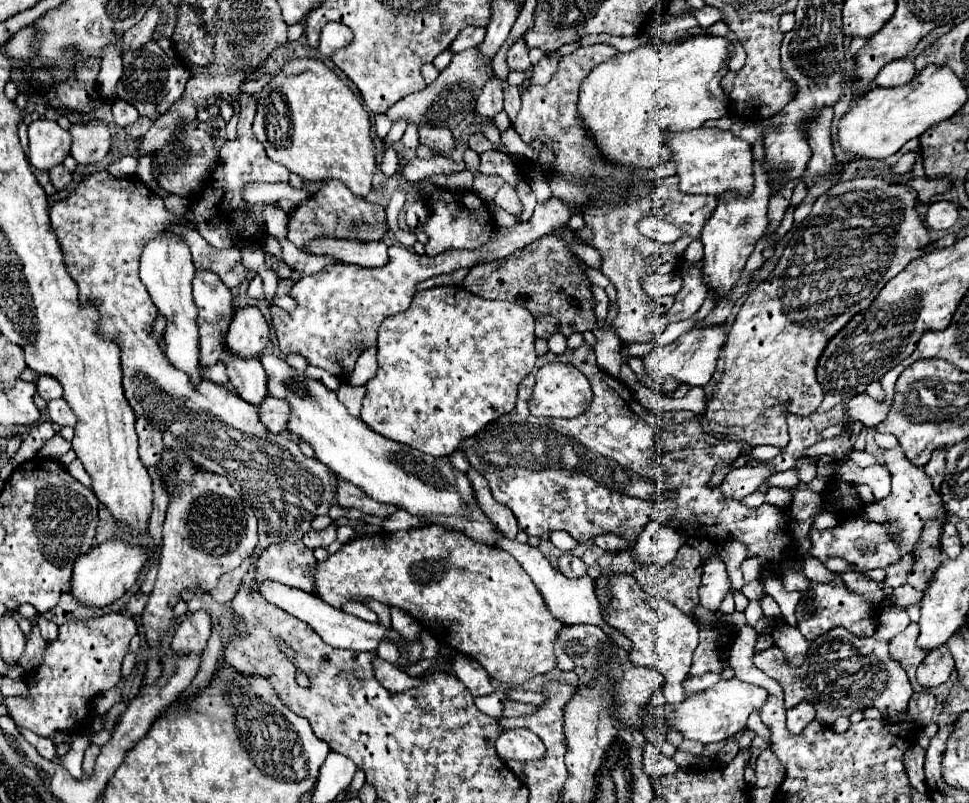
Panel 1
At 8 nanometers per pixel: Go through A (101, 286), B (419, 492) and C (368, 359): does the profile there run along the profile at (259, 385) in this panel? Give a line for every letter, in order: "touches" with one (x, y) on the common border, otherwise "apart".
A: touches (245, 400)
B: touches (266, 375)
C: apart

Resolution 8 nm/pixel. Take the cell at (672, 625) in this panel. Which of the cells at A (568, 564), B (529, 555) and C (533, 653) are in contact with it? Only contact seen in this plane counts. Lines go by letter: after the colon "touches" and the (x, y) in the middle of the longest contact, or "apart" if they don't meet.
A: apart
B: touches (619, 631)
C: apart

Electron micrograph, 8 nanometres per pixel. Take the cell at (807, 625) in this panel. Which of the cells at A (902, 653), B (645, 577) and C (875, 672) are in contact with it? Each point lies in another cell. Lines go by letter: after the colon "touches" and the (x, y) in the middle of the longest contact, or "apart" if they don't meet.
A: apart
B: apart
C: touches (849, 632)

